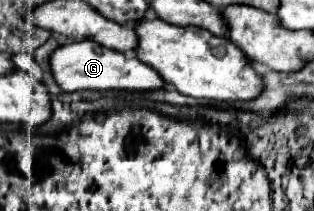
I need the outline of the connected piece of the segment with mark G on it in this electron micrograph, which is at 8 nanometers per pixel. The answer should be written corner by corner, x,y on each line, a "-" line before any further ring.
80,40
58,46
50,54
50,70
64,92
78,90
154,90
162,88
164,80
160,74
152,70
148,64
140,62
134,54
124,54
118,50
110,50
94,40

